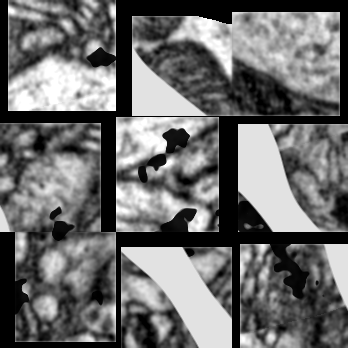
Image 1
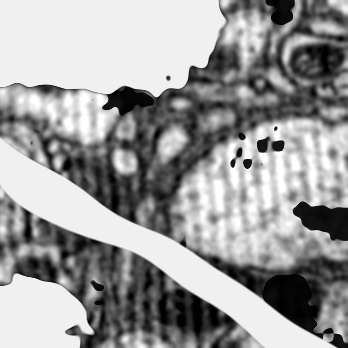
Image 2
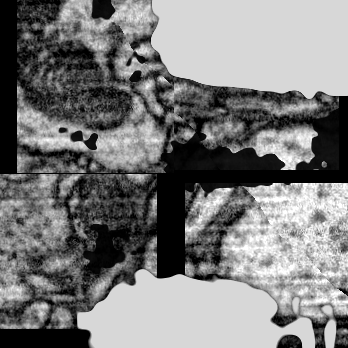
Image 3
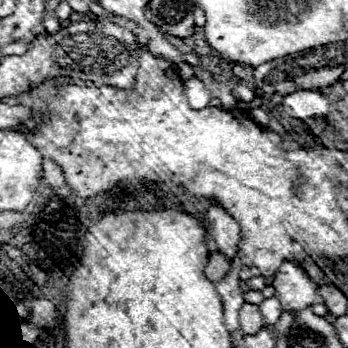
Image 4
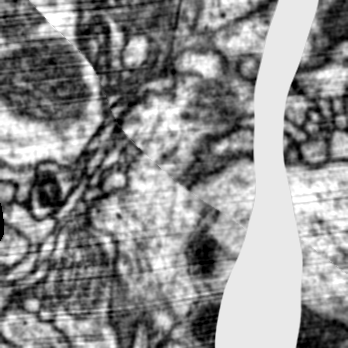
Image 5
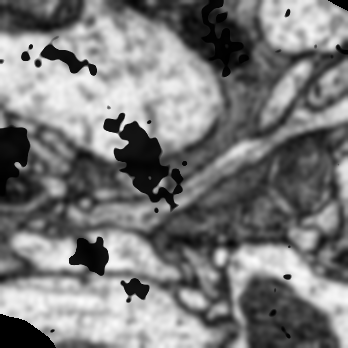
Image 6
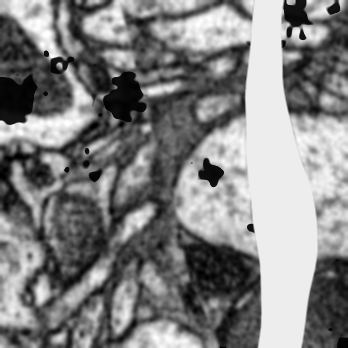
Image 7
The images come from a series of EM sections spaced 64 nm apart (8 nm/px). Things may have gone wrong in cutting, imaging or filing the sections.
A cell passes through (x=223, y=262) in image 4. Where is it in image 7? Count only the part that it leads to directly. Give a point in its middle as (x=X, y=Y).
(x=332, y=104)

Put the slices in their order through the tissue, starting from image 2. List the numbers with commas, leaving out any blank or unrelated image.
2, 3, 6, 7, 1, 5, 4

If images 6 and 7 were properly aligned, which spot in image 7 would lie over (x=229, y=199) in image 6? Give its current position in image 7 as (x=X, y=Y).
(x=135, y=164)

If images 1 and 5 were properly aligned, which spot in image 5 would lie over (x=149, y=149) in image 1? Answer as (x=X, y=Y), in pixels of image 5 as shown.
(x=232, y=12)

